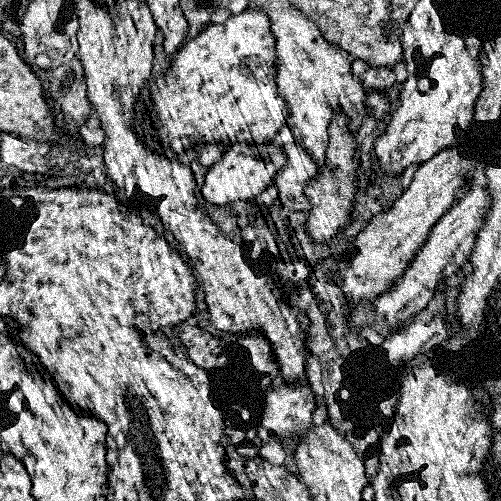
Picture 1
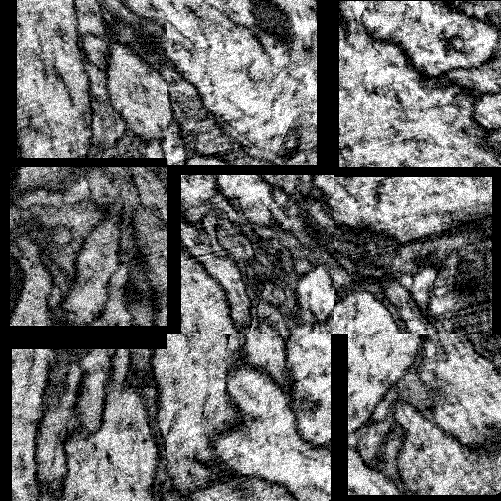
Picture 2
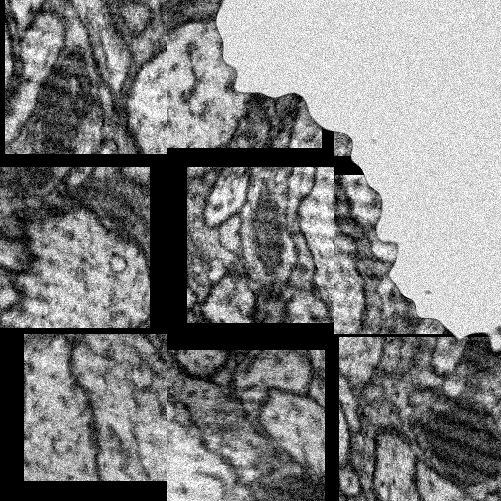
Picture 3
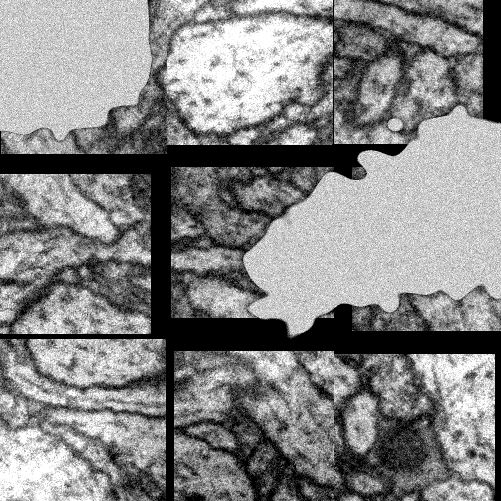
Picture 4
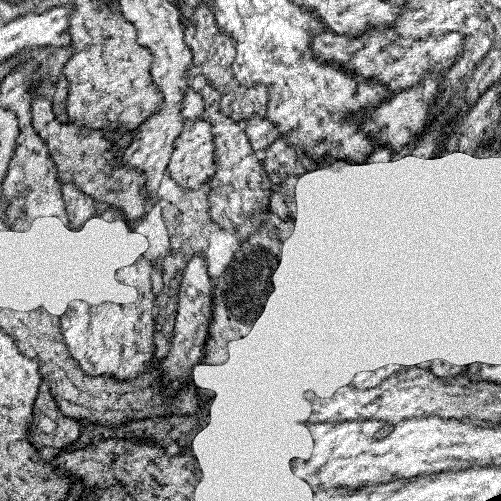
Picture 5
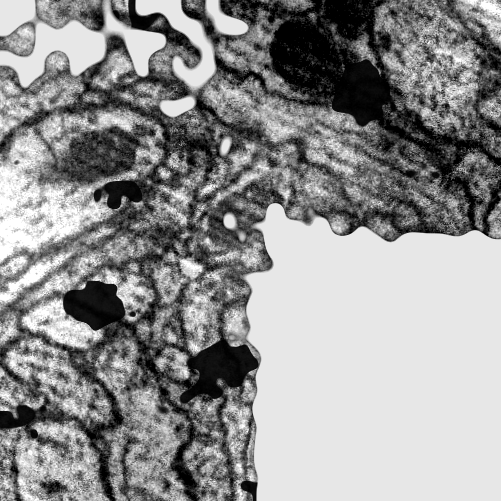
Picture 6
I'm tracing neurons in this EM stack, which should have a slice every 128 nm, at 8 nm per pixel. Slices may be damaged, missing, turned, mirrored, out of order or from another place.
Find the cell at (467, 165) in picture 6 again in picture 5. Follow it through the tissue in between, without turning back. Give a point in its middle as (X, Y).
(48, 429)

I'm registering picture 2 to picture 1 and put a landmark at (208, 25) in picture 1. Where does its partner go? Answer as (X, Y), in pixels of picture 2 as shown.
(366, 420)

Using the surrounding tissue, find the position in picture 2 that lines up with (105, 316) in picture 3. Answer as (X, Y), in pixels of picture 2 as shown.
(357, 133)

